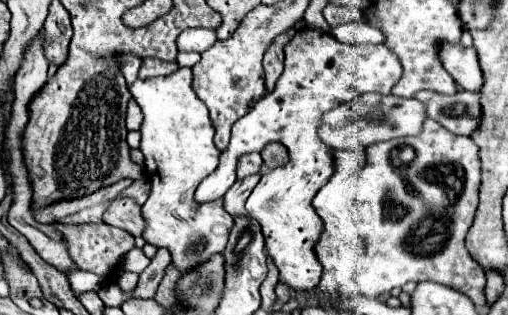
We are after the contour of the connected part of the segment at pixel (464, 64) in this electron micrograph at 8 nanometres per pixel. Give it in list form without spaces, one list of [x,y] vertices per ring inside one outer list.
[[[445,44],[441,48],[441,62],[463,90],[479,92],[483,88],[483,70],[479,66],[475,48],[463,48],[461,44]]]

